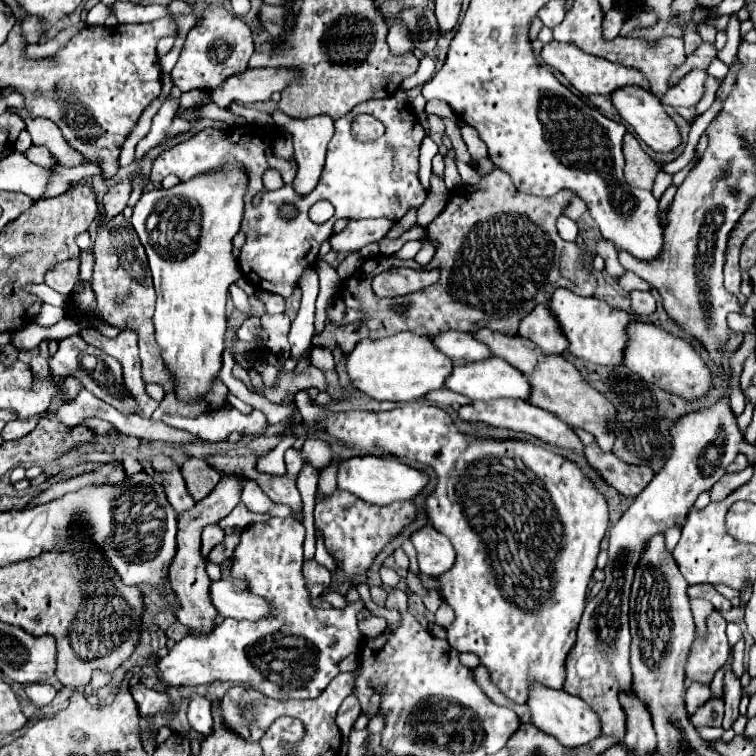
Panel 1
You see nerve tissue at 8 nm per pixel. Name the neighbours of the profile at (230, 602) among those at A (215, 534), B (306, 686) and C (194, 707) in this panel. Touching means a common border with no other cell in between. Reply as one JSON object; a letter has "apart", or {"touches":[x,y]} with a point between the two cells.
{"A":"apart","B":{"touches":[260,616]},"C":"apart"}

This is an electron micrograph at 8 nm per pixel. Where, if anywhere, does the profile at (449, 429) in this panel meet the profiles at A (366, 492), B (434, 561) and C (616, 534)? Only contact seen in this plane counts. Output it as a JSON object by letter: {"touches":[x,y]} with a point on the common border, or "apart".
{"A":{"touches":[396,459]},"B":{"touches":[451,544]},"C":{"touches":[572,646]}}

